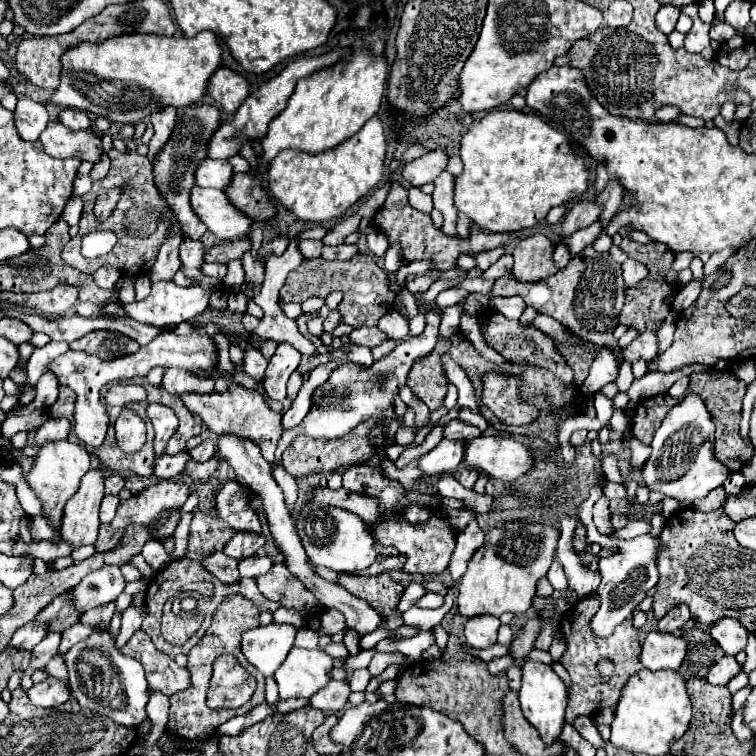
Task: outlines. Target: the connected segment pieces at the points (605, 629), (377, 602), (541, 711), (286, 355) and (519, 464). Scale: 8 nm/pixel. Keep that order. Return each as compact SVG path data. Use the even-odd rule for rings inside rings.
M639 535L635 539L623 541L619 539L619 553L615 553L613 557L607 559L599 559L599 573L603 577L597 595L601 599L601 609L597 611L597 615L591 621L591 629L595 633L595 637L609 637L613 633L613 629L625 621L625 617L629 613L633 613L633 609L645 599L647 591L651 587L657 585L659 579L659 571L657 571L657 557L659 551L663 549L663 543L659 539L659 535Z
M387 573L375 577L357 577L357 575L339 575L339 583L353 593L367 601L373 609L383 615L383 625L387 629L397 629L403 625L403 617L397 611L397 603L401 599L403 587L395 583Z
M527 661L523 665L523 685L519 691L521 709L525 719L539 731L539 737L545 745L557 743L561 729L565 725L565 707L567 707L567 689L563 681L555 675L555 671L549 665L543 663L531 663Z
M279 343L265 370L263 387L271 399L286 397L286 385L290 375L297 369L301 354L289 343Z
M509 435L477 437L467 441L465 463L503 481L513 483L535 465L533 449Z

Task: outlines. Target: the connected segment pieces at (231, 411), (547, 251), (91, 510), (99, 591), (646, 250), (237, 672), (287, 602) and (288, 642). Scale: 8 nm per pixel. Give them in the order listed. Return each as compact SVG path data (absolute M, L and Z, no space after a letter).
M231 383L225 393L211 393L211 395L201 395L201 393L181 393L179 395L185 407L193 413L199 415L205 425L219 435L235 435L239 439L249 439L255 445L259 445L261 455L265 457L267 463L275 463L275 447L281 439L281 415L271 411L269 405L263 401L259 391L253 389L243 389L237 383Z
M541 233L521 239L513 249L513 277L517 281L529 283L551 277L553 273L557 273L557 267L553 263L553 251L555 243Z
M89 471L81 479L79 491L65 505L63 541L75 547L95 543L99 531L99 507L105 497L105 471Z
M103 567L99 571L89 573L77 587L69 591L69 595L75 599L77 609L89 611L93 607L115 601L125 589L125 585L127 583L119 567Z
M623 237L621 249L629 257L641 261L649 269L649 275L643 279L643 283L639 283L639 287L627 287L625 289L625 305L623 305L623 311L619 315L619 323L625 325L625 327L635 327L639 333L659 331L667 313L669 313L669 309L671 309L671 297L679 287L677 271L671 267L671 263L675 259L675 253L669 251L663 243L655 243L655 241L637 243L631 237Z
M227 657L219 659L209 683L209 693L207 693L207 705L211 709L221 709L221 707L241 707L247 703L255 691L255 679L239 665L237 659Z
M283 561L275 563L263 577L257 577L257 585L267 599L281 603L281 607L299 609L303 615L317 615L323 609L311 591L307 591L303 583L287 571Z
M271 623L243 635L243 653L265 677L273 677L293 647L297 629L293 625Z

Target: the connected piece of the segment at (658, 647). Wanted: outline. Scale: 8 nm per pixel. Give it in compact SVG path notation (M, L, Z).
M651 631L643 643L641 663L651 671L659 669L677 671L685 659L685 653L687 653L687 643L683 637L675 637L673 633Z

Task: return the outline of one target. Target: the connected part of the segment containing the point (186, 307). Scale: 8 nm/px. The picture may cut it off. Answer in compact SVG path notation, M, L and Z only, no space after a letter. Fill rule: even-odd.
M173 281L153 283L151 295L145 301L127 303L127 317L149 325L177 325L191 321L209 307L211 293L203 287L177 287Z

